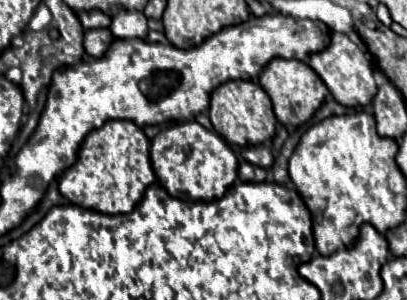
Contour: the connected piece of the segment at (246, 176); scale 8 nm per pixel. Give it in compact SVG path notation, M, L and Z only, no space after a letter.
M243 162L239 166L239 180L241 182L263 182L265 180L265 170L255 166L255 164Z

